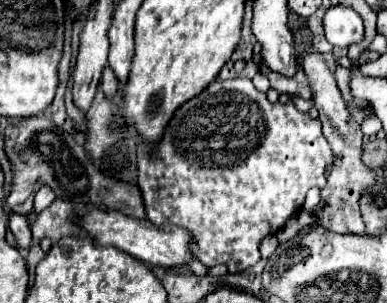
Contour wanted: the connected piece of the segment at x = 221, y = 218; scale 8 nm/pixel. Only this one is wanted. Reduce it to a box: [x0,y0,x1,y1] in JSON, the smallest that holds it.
[137,78,333,274]

